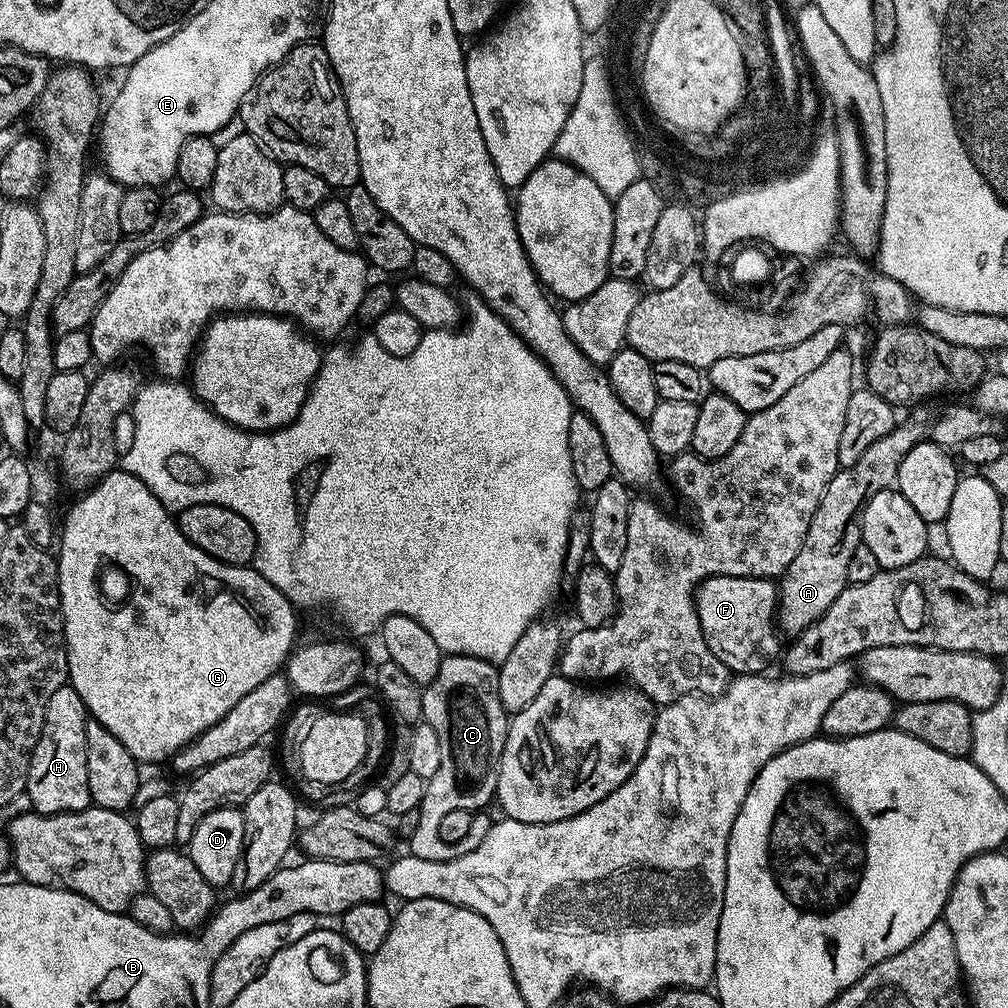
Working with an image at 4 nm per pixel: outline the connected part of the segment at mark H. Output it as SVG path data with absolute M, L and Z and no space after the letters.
M71 686L54 690L46 706L46 718L40 731L32 764L28 767L28 794L35 811L43 816L59 812L80 812L89 807L88 775L86 774L86 726L89 722L82 698Z

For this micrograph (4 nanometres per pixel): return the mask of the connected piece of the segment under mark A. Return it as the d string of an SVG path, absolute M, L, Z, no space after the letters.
M924 406L917 407L913 412L916 413L913 414L912 420L901 419L894 426L894 430L890 430L890 434L886 434L884 438L878 438L874 446L869 446L862 454L862 458L854 462L854 466L841 468L834 474L834 478L830 478L830 486L826 486L826 494L822 494L822 502L818 502L818 510L814 510L814 518L808 527L806 538L798 554L794 554L794 562L790 562L790 566L778 580L778 624L783 631L784 628L792 632L791 634L806 631L810 625L818 622L830 610L830 606L834 606L834 600L838 598L838 594L842 594L842 590L848 587L850 558L854 558L854 550L862 542L860 531L866 502L870 502L870 498L874 498L874 494L878 494L883 488L891 488L895 485L898 466L902 466L902 458L910 454L914 445L925 439L930 427L930 415L928 416Z

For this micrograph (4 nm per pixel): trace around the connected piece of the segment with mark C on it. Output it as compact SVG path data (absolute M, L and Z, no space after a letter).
M445 655L438 674L423 689L423 719L435 723L438 742L442 742L442 766L438 766L438 774L432 776L431 788L425 791L420 804L418 830L410 839L411 855L442 862L444 843L436 840L436 834L444 815L450 814L450 810L472 812L493 803L510 723L509 713L504 711L498 698L499 677L497 665L487 660Z

